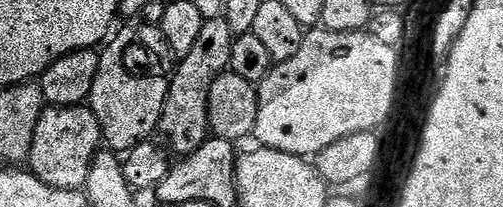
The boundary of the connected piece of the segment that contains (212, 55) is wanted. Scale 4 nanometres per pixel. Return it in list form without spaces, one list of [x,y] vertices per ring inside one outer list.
[[[226,17],[208,18],[204,21],[201,36],[197,39],[197,45],[189,51],[189,56],[178,59],[175,72],[169,78],[163,119],[159,121],[159,130],[167,137],[166,145],[176,155],[186,156],[197,152],[197,148],[201,148],[207,141],[211,129],[209,88],[213,88],[217,76],[228,73],[230,52],[236,37],[229,28]]]

